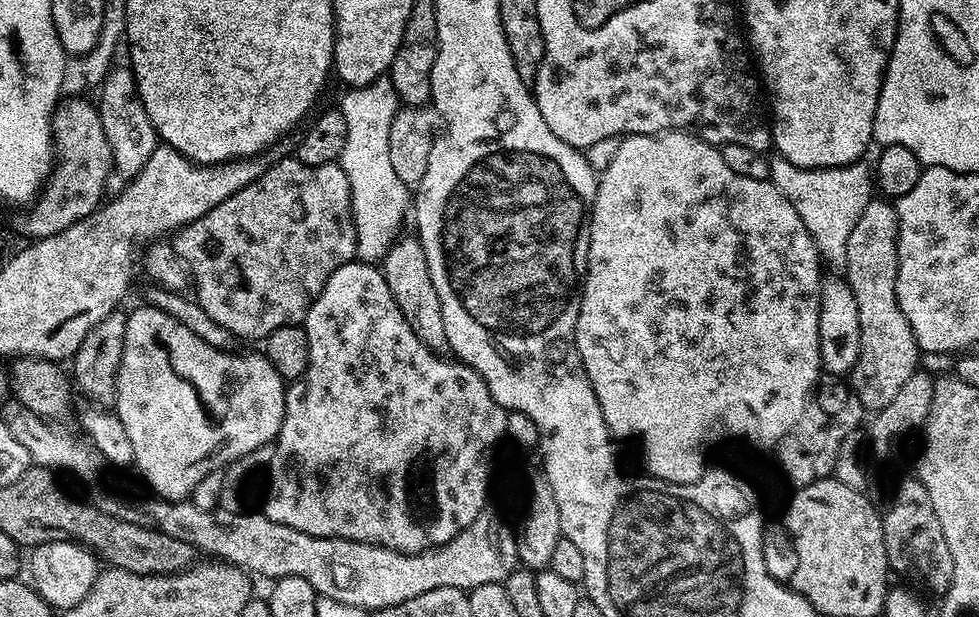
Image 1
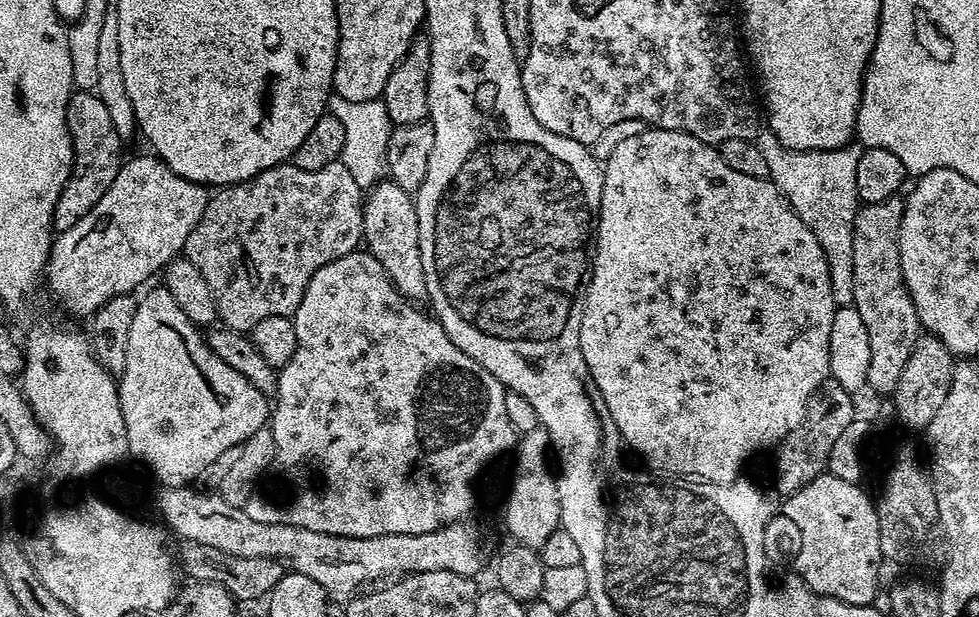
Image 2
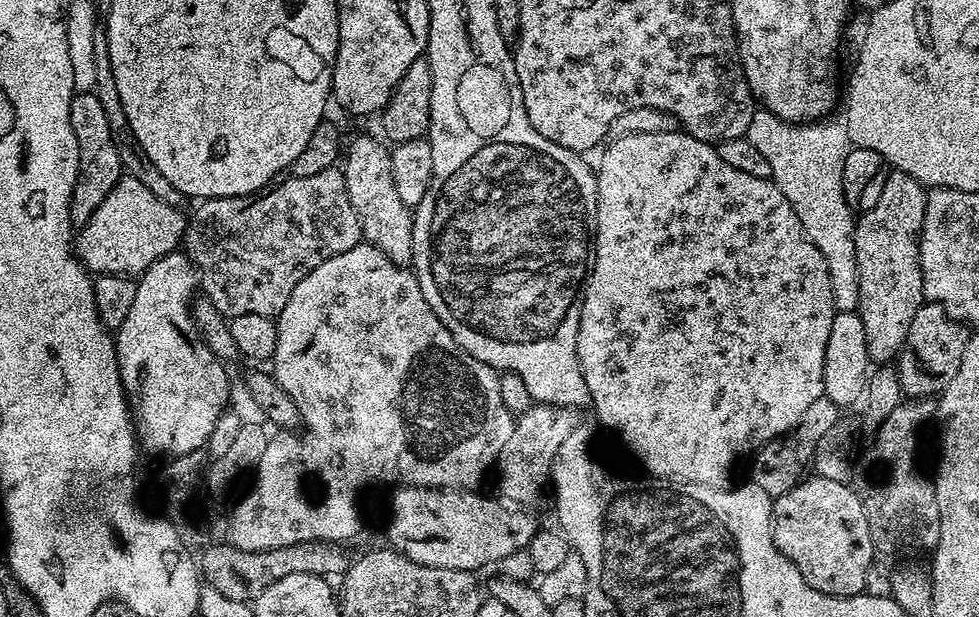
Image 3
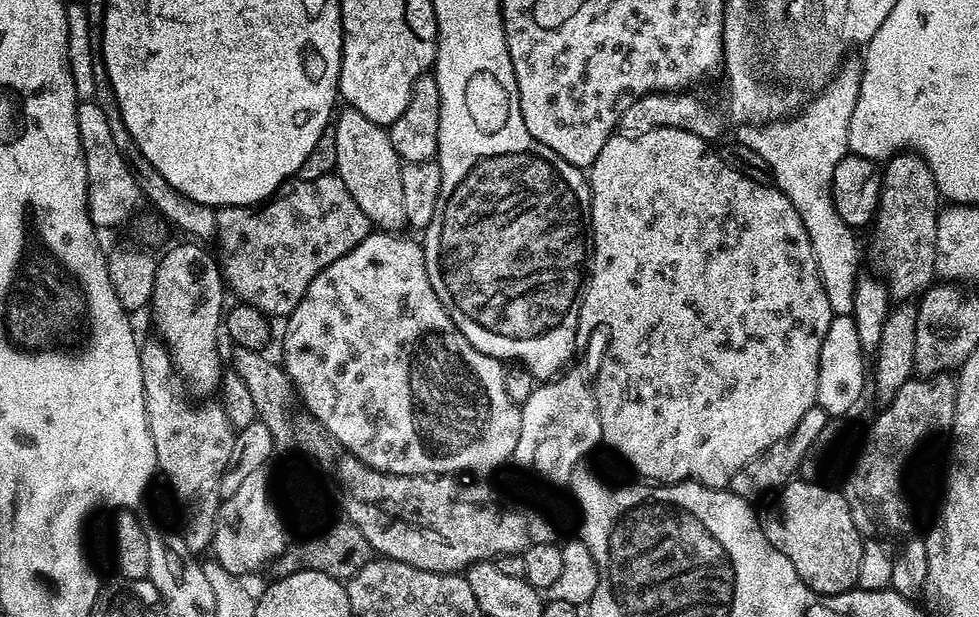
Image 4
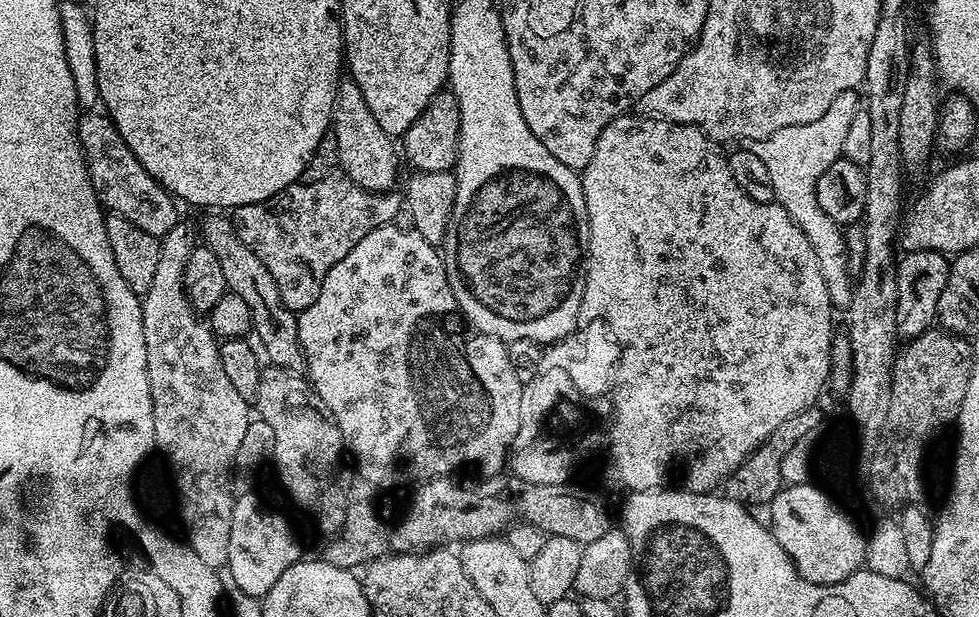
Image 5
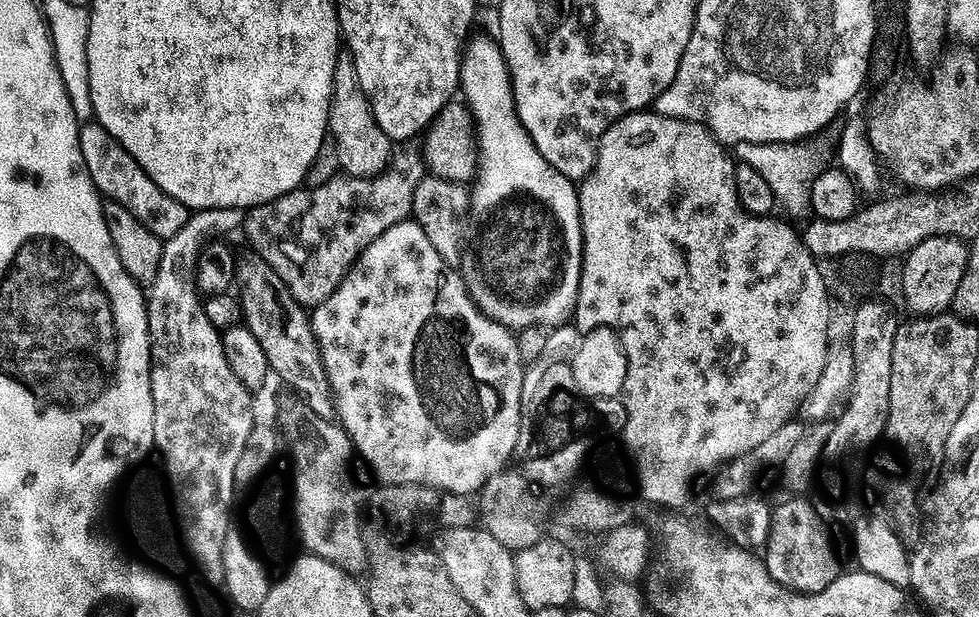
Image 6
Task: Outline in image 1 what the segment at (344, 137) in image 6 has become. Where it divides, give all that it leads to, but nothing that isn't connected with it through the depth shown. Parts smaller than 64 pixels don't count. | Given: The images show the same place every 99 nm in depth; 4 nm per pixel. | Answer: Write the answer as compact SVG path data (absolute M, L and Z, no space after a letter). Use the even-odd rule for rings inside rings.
M415 234L401 235L385 254L382 271L390 288L390 294L398 303L402 316L406 318L406 322L409 323L414 334L433 352L447 353L449 346L445 322L442 319L442 306L434 288L434 282L430 279L430 270L426 266L426 254L420 245L419 236Z

